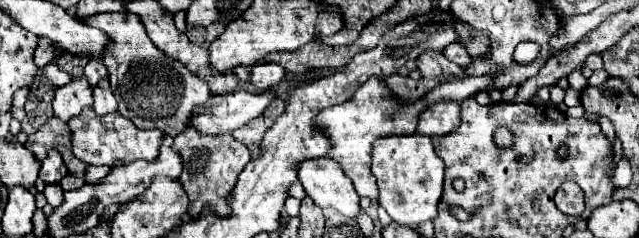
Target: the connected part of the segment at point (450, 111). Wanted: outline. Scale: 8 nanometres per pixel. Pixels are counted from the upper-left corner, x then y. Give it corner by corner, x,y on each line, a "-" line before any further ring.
440,101
430,105
418,121
418,133
436,137
436,135
448,135
460,125
460,103
454,101

